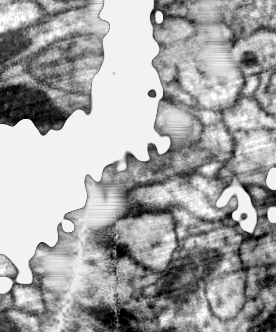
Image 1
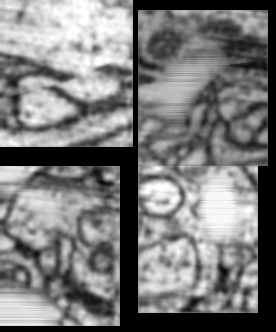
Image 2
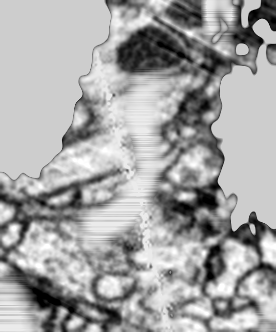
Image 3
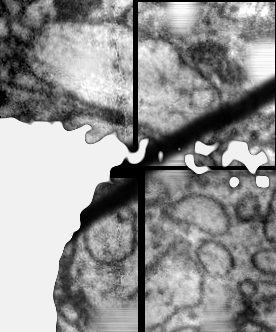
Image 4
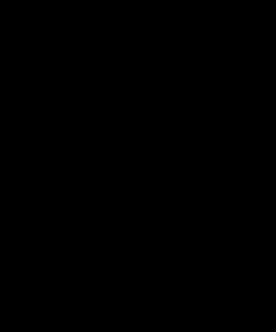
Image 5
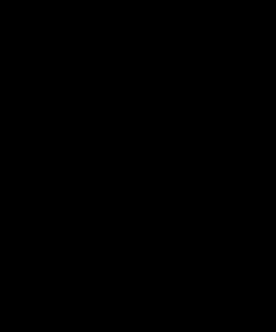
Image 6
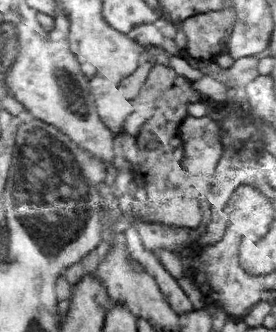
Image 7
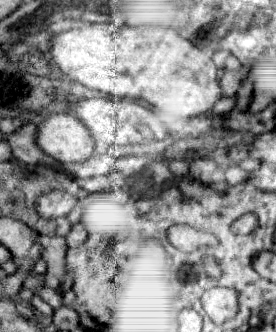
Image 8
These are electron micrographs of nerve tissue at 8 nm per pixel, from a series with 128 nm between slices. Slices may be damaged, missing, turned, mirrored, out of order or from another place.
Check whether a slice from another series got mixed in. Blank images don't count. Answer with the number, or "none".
none

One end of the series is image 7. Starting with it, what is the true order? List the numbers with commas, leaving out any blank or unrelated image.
7, 3, 2, 4, 8, 1

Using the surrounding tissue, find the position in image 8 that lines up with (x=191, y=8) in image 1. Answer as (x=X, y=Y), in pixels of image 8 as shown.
(x=189, y=20)

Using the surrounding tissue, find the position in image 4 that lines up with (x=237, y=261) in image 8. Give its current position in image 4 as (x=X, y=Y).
(x=238, y=252)

